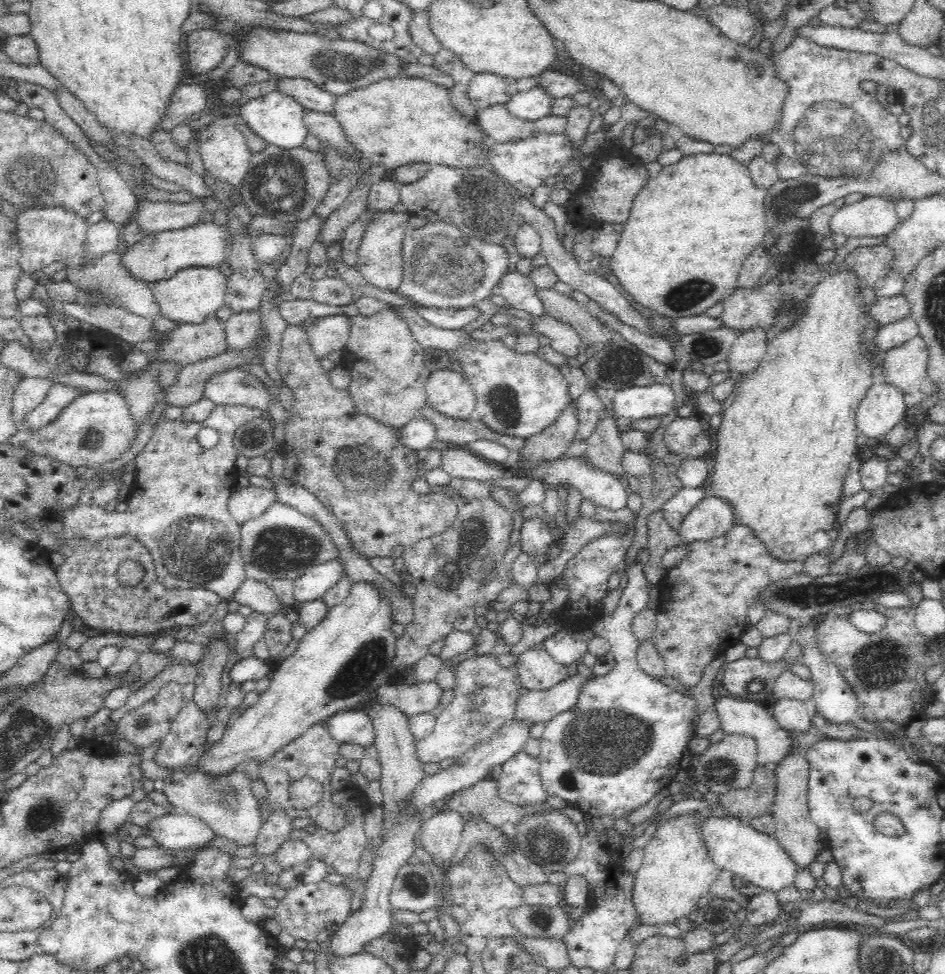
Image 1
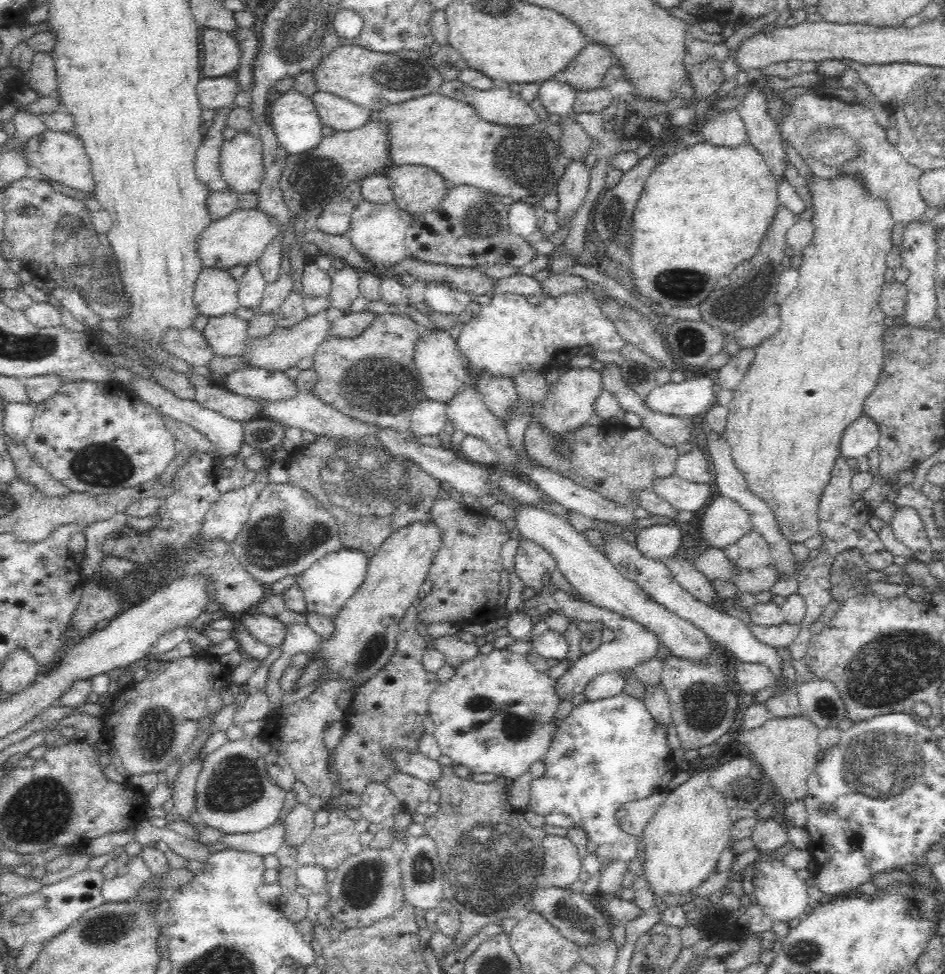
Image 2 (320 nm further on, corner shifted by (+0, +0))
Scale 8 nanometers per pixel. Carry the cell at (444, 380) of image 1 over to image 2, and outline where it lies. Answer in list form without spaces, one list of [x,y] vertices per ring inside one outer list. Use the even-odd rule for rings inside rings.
[[[432,328],[424,330],[414,344],[414,362],[421,379],[421,388],[428,399],[448,403],[467,380],[464,357],[457,346],[457,339],[448,330]]]

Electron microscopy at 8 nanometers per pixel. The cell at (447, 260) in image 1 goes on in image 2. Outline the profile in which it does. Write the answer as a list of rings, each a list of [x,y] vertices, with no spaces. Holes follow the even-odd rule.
[[[426,283],[424,304],[436,312],[458,316],[468,308],[473,297],[470,293],[452,289],[448,283]]]

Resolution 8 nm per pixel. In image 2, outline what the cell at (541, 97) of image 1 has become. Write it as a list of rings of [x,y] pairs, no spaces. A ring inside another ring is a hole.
[[[548,79],[540,82],[540,102],[553,119],[561,118],[573,110],[577,91],[568,83]]]

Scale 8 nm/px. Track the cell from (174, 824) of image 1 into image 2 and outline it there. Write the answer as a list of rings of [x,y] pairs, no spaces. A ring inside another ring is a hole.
[[[276,822],[258,832],[226,835],[221,841],[228,846],[228,849],[260,854],[264,857],[276,855],[285,845],[285,836],[285,824]]]

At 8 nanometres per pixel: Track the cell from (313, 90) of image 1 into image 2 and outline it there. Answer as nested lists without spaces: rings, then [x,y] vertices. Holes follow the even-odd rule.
[[[322,91],[311,97],[323,126],[330,126],[335,131],[351,131],[371,120],[368,109],[356,106],[344,98]]]

